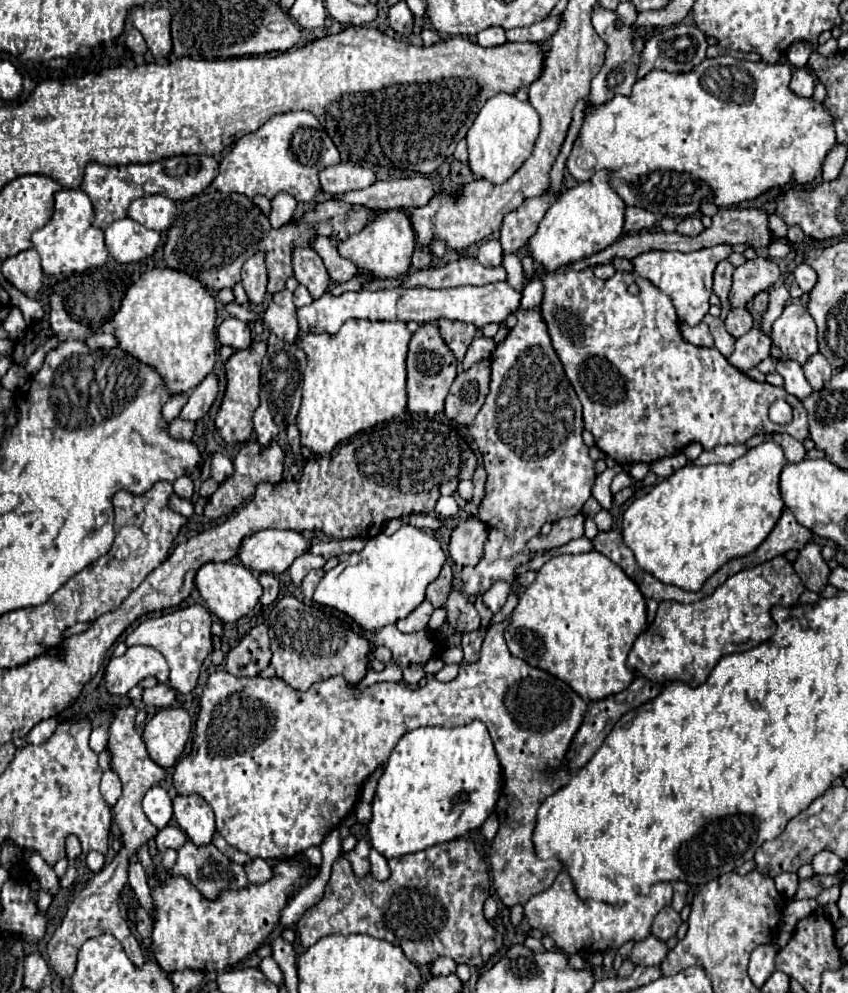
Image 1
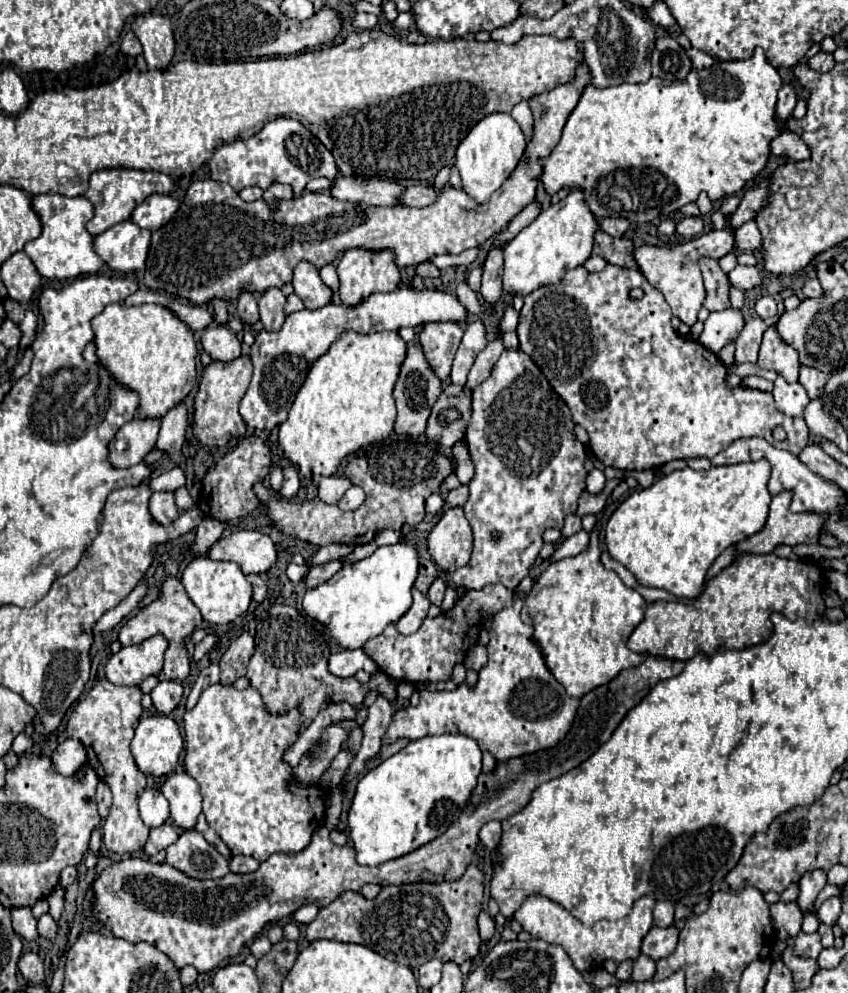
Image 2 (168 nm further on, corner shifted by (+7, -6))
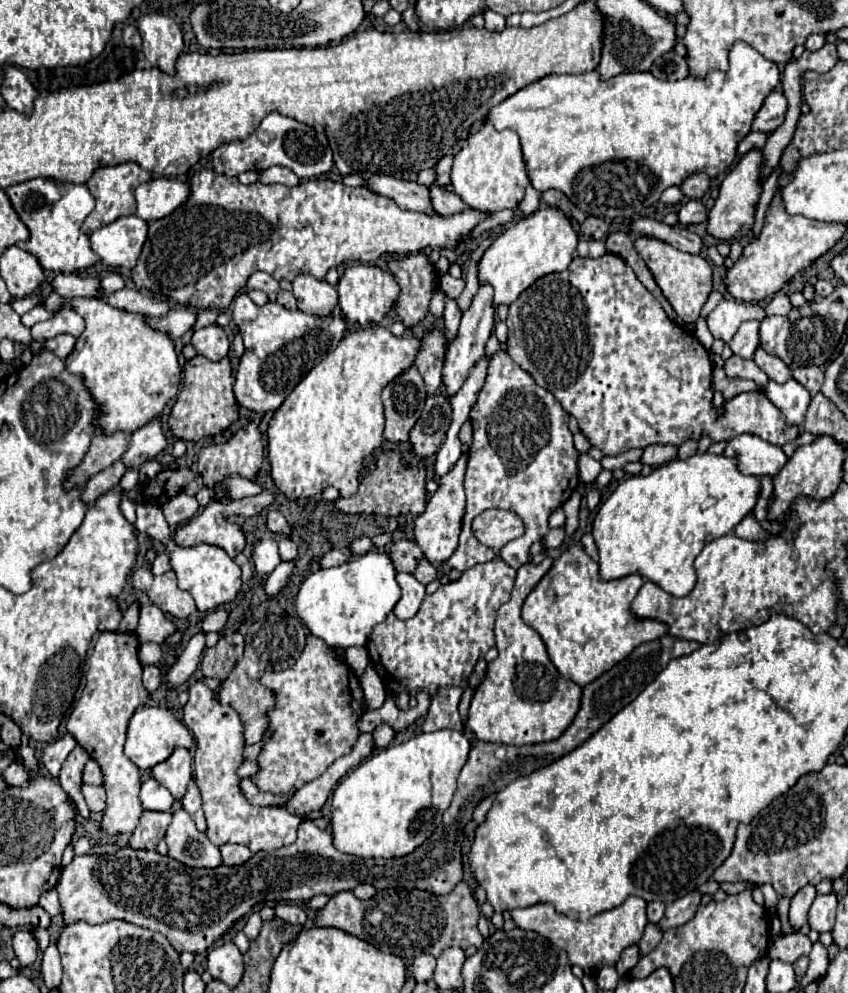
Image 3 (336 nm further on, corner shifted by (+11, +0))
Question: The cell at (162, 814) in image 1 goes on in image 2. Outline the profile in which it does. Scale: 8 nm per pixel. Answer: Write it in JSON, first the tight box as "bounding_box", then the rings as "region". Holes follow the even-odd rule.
{"bounding_box":[140,789,170,827],"region":[[[146,789],[140,795],[140,817],[148,827],[158,827],[170,817],[168,801],[158,789]]]}

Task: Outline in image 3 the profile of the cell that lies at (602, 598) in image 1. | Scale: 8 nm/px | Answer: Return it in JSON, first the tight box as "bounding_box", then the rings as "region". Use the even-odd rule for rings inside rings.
{"bounding_box":[522,545,666,687],"region":[[[572,545],[560,553],[560,557],[552,563],[548,573],[540,579],[540,583],[530,591],[522,605],[522,619],[538,631],[542,641],[546,643],[548,655],[564,679],[578,683],[580,687],[592,683],[602,673],[612,669],[624,657],[628,657],[638,645],[654,641],[666,633],[666,625],[658,621],[638,621],[630,613],[630,603],[638,595],[644,579],[640,575],[628,575],[614,581],[602,581],[598,573],[598,563],[584,551],[582,545]]]}

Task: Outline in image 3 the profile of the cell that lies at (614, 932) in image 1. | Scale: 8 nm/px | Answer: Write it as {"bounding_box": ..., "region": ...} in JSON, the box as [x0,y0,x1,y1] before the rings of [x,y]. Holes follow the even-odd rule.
{"bounding_box":[512,895,648,975],"region":[[[630,895],[620,907],[604,911],[604,921],[600,921],[600,919],[588,921],[586,931],[576,929],[576,921],[558,913],[556,907],[550,903],[536,903],[536,905],[524,907],[524,909],[514,909],[512,919],[520,929],[536,931],[538,935],[550,939],[556,947],[562,947],[568,953],[570,963],[582,967],[586,975],[594,975],[604,965],[616,965],[616,961],[620,959],[620,953],[626,947],[636,945],[642,939],[644,927],[648,923],[646,901],[642,897],[636,897],[636,895]]]}

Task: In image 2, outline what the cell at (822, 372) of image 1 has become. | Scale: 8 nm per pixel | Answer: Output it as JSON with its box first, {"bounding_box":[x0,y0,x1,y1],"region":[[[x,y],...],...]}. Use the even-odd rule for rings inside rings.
{"bounding_box":[798,367,828,399],"region":[[[800,367],[800,379],[798,381],[806,389],[808,397],[816,399],[816,397],[822,395],[822,389],[824,389],[828,377],[822,371],[814,369],[814,367]]]}

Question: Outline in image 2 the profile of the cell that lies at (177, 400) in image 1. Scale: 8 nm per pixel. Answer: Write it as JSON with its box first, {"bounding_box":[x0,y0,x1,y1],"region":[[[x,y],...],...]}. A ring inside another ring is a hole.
{"bounding_box":[108,419,160,467],"region":[[[132,419],[108,443],[108,461],[114,467],[138,465],[156,445],[160,419]]]}

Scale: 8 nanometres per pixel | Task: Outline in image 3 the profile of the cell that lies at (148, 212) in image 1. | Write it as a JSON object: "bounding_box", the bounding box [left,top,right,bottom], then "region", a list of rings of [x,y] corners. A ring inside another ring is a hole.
{"bounding_box":[134,177,190,221],"region":[[[158,177],[138,185],[134,193],[136,193],[136,215],[144,221],[154,221],[170,215],[176,207],[180,207],[188,199],[190,189],[182,181]]]}

